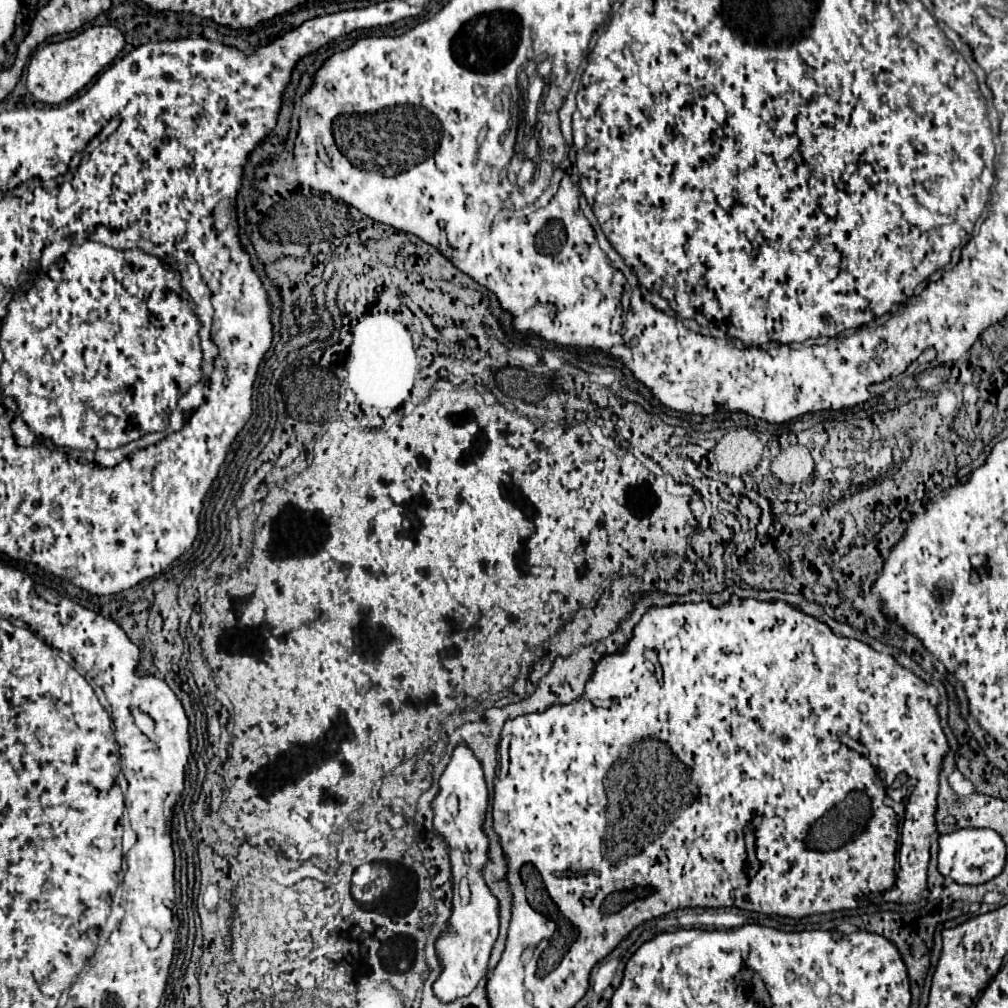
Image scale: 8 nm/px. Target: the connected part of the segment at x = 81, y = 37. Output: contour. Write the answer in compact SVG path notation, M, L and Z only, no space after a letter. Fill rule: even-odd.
M94 25L74 37L68 37L64 41L48 43L40 47L28 65L28 91L42 103L58 105L72 95L76 95L80 89L84 89L92 77L108 67L112 59L124 49L124 35L110 25Z

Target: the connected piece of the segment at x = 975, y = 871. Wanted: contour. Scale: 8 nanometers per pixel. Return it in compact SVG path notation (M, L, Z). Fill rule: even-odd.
M958 829L948 835L940 835L938 871L944 877L952 877L956 883L982 885L1002 873L1006 861L1006 843L992 829Z

